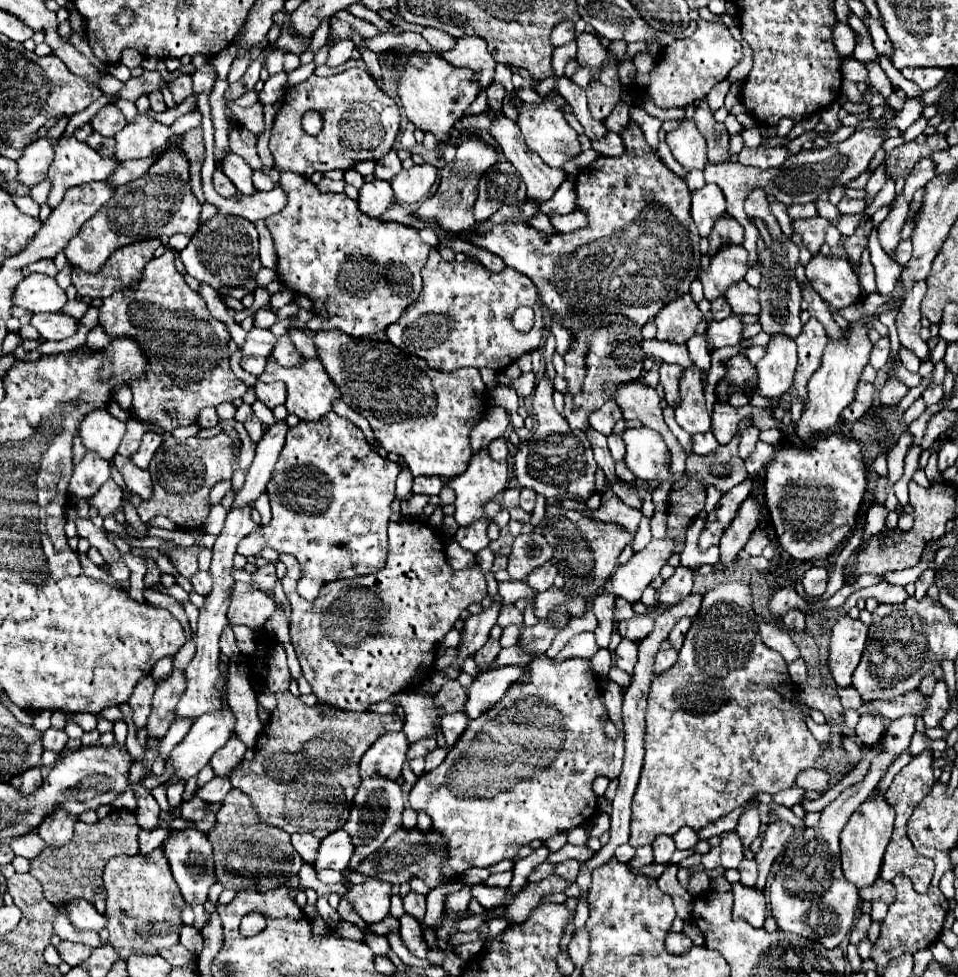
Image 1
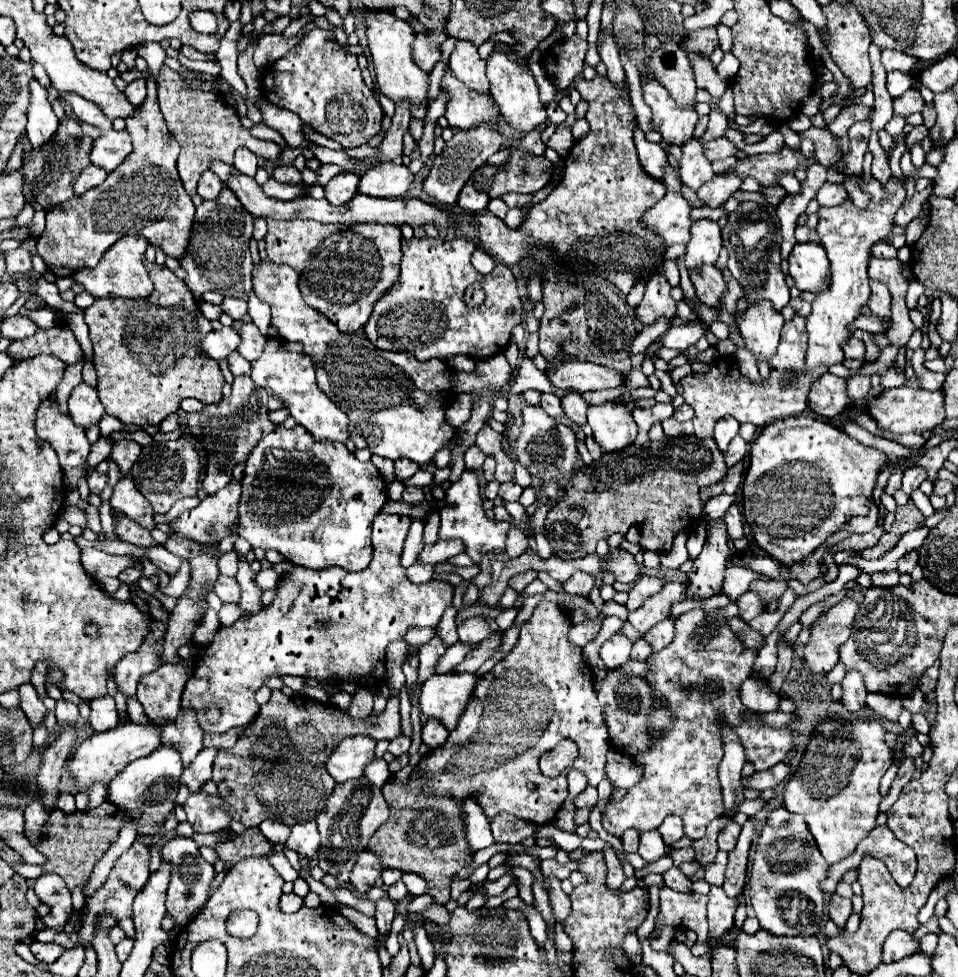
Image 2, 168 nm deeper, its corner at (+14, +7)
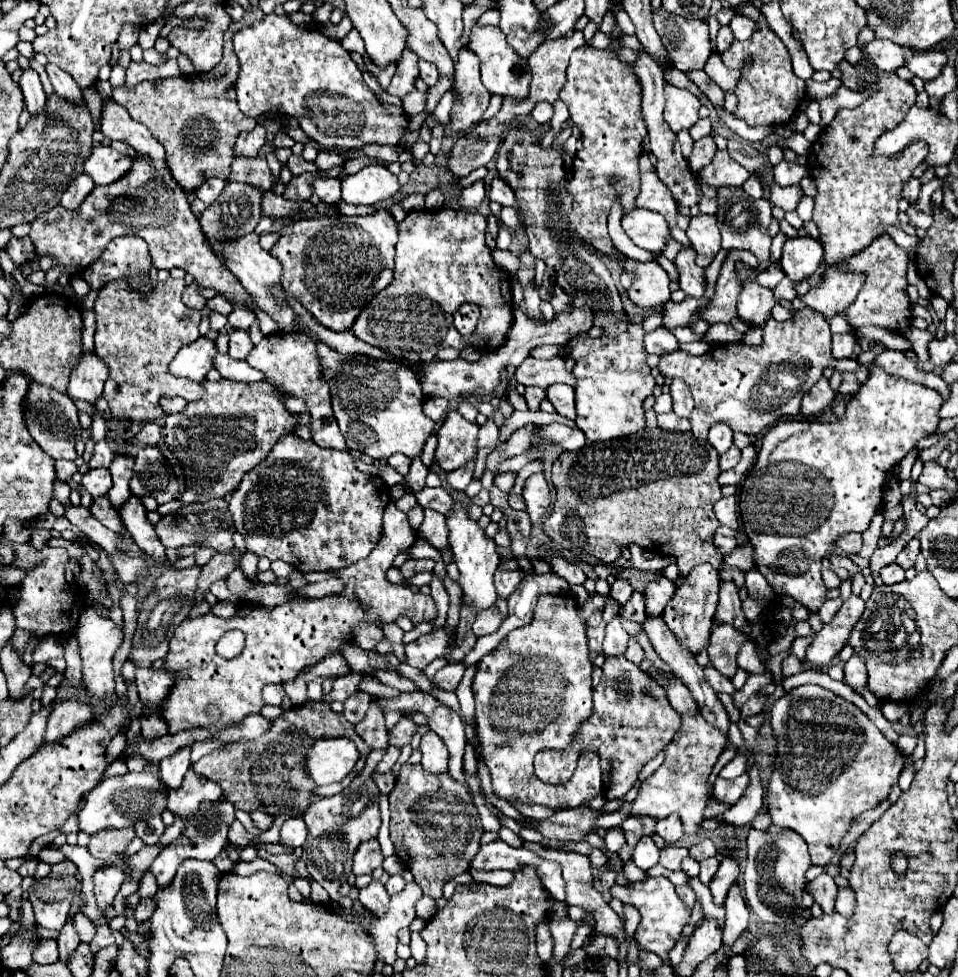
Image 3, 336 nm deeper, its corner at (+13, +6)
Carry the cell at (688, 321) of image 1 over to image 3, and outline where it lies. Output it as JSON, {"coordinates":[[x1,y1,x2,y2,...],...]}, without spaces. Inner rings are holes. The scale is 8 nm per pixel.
{"coordinates":[[633,259,623,261,623,269,637,275,633,287,627,291,629,299,643,311,659,311,671,297,669,291,669,277,665,269,651,261,651,263,639,263]]}

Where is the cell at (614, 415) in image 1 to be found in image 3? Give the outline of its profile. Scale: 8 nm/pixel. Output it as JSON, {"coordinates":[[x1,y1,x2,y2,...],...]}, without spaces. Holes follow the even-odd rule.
{"coordinates":[[551,385,547,389,547,399,555,405,557,413,567,417,567,419,575,419,577,411,575,411,575,389,569,385]]}

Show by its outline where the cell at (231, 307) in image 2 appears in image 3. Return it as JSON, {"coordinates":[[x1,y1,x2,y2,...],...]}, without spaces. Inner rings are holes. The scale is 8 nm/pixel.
{"coordinates":[[217,295,213,299,207,301,207,307,211,311,217,311,217,313,223,313,223,315,229,315,233,311,233,305,229,305,229,301,223,297,223,295]]}

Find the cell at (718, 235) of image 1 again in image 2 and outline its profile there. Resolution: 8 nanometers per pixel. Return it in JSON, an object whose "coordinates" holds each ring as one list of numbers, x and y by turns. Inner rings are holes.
{"coordinates":[[732,172,732,176,714,174,708,182,704,182,700,186,698,198,710,208,718,208,740,188,740,184,742,184,742,180,740,180,740,176,736,176,736,172]]}

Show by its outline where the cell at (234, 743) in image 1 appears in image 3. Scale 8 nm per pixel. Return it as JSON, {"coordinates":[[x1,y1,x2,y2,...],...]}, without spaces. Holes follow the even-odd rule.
{"coordinates":[[193,767,187,771,183,785,169,791,169,803,167,809,171,813,191,817,201,803,205,801,217,801,221,797,221,787,215,781,209,781,207,777,201,777]]}

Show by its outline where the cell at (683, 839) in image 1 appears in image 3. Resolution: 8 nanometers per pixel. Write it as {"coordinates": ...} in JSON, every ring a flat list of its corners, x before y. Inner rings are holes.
{"coordinates":[[677,813,657,821,657,835,661,839,665,839,667,845,675,845,681,837,683,837,683,829,681,829,681,819,677,817]]}

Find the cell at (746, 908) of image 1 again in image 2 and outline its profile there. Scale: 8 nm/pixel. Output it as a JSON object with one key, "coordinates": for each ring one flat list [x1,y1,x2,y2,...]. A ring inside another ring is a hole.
{"coordinates":[[712,886,708,894,708,924,710,936,716,940,734,926,738,898,728,898,720,886]]}

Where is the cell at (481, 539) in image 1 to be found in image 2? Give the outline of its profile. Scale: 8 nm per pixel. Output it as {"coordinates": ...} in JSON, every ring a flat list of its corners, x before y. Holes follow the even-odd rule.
{"coordinates":[[438,540,432,546,424,546,420,550,416,562,422,562,422,564,438,564,438,562,446,562,450,556,456,556,460,552,464,552,464,548,462,548,460,542,456,542,456,540,452,540,452,542]]}

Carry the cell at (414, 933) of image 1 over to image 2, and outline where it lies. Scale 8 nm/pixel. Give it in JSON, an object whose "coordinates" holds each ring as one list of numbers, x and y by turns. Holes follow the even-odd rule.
{"coordinates":[[384,898,384,900,376,902,376,914,374,914,374,918,376,918,378,932,382,936,386,936,390,932,390,924,394,920,394,914,396,914,394,912,394,902,390,898]]}

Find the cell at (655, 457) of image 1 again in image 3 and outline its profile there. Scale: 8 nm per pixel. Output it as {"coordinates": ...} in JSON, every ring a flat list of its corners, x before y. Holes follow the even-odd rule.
{"coordinates":[[629,325,629,329,617,337,591,339,587,333,581,333,569,343,571,359,577,361,573,369,573,375,577,377,577,427,589,441,611,441,647,427,643,401,653,395,655,379,645,363,643,335,645,331,641,325]]}

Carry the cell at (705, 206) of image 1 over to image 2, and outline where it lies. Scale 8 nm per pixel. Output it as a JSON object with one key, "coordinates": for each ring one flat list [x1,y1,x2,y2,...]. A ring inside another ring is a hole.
{"coordinates":[[666,192,666,196,656,202,656,206,648,208,642,216,644,228,660,236,668,246,688,244,690,240,690,204,682,198,682,194]]}

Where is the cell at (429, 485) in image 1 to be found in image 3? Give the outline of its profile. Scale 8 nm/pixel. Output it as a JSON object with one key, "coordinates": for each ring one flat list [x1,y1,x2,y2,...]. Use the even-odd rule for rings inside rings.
{"coordinates":[[395,453,395,455,391,455,389,457,389,465,399,473,399,475,407,475,409,473,409,467,411,467,411,459,409,457,405,457,405,455,399,455,399,453]]}

